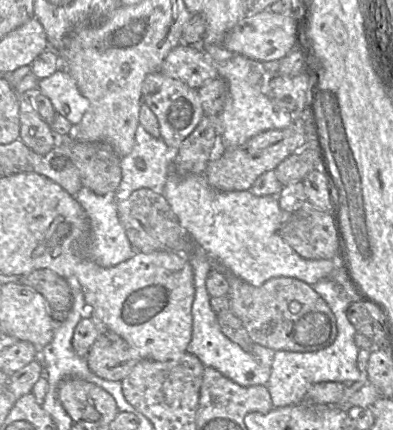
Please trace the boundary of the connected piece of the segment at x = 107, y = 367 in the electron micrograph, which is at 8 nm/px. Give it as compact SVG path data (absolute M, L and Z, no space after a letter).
M108 329L98 334L86 356L90 370L111 381L121 381L140 359L124 338Z

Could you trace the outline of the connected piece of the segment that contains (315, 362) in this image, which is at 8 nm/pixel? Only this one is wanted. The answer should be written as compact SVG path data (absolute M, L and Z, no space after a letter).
M325 278L314 285L313 289L326 301L333 312L337 336L329 346L313 352L275 351L271 366L271 373L266 384L273 407L284 407L298 404L307 398L309 388L321 382L340 382L351 384L365 378L365 372L357 367L359 347L355 344L356 329L347 318L347 308L351 304L347 292L341 285L331 279Z

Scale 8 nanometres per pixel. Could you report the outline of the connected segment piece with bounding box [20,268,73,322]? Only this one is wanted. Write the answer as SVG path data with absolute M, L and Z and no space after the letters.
M40 268L20 275L20 283L39 292L45 298L53 321L64 321L73 305L69 283L56 272Z

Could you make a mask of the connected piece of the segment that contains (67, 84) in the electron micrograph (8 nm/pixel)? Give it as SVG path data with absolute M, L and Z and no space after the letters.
M63 68L39 79L37 89L49 98L56 112L74 126L81 122L89 108L89 100L81 94L74 78Z

